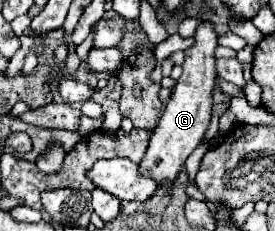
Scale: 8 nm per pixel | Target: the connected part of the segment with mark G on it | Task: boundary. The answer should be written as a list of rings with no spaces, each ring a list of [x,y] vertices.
[[[208,21],[202,23],[198,27],[194,39],[196,39],[196,43],[186,51],[186,61],[182,65],[184,73],[176,81],[176,87],[172,89],[172,97],[150,139],[146,157],[144,157],[144,161],[140,161],[140,173],[156,179],[158,185],[166,183],[168,187],[172,187],[172,181],[176,179],[178,171],[184,167],[184,161],[188,159],[188,155],[200,145],[200,141],[208,129],[208,123],[210,123],[212,91],[216,87],[214,49],[218,45],[212,23],[208,23]]]

